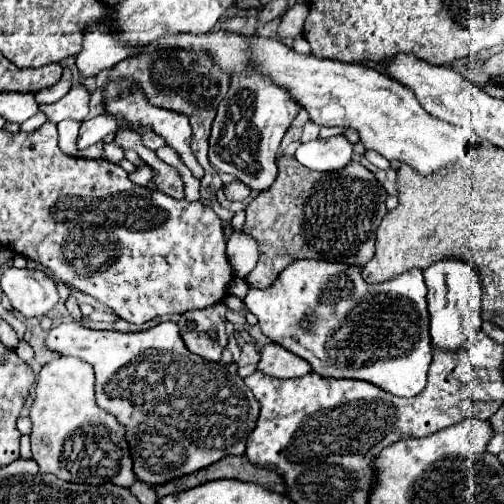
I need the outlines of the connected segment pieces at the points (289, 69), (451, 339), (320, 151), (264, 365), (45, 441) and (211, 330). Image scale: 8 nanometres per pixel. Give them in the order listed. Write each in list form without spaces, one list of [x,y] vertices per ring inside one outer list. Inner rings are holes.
[[[227,31],[203,35],[181,33],[161,37],[159,41],[155,41],[139,53],[173,47],[209,51],[215,65],[219,65],[229,75],[247,69],[247,63],[257,65],[261,73],[269,75],[277,85],[289,89],[291,97],[295,97],[295,101],[299,101],[299,105],[303,105],[309,111],[313,123],[323,127],[351,127],[361,135],[361,143],[365,145],[365,149],[373,149],[389,161],[407,163],[421,175],[435,173],[463,159],[463,153],[467,155],[471,147],[477,147],[481,143],[475,131],[469,135],[469,139],[463,139],[461,127],[431,117],[407,87],[397,85],[397,81],[371,67],[341,63],[335,59],[319,59],[315,55],[299,55],[287,45],[283,45],[279,39],[263,39],[257,35],[247,37]]]
[[[445,259],[437,261],[435,265],[427,267],[423,271],[425,285],[429,289],[427,303],[429,303],[429,315],[431,315],[431,345],[443,351],[459,351],[467,345],[467,339],[471,339],[481,329],[481,279],[479,273],[473,271],[473,267],[459,259]]]
[[[329,137],[301,143],[295,151],[295,159],[313,171],[337,171],[351,163],[353,145],[347,137]]]
[[[269,343],[261,349],[261,359],[257,365],[263,373],[277,379],[295,379],[311,373],[311,367],[301,357],[295,357],[291,351],[281,345]]]
[[[55,357],[39,371],[35,381],[35,397],[29,409],[29,417],[33,423],[31,427],[33,459],[39,463],[39,469],[43,469],[43,473],[53,473],[65,481],[87,483],[87,485],[113,483],[119,487],[131,487],[137,479],[129,457],[129,445],[125,441],[125,429],[117,423],[115,417],[111,417],[107,411],[97,407],[93,387],[95,387],[93,369],[79,357]],[[71,435],[75,435],[75,445],[67,443]]]
[[[225,303],[211,305],[209,309],[187,311],[179,319],[179,333],[187,349],[203,359],[219,361],[227,345],[225,333]]]

